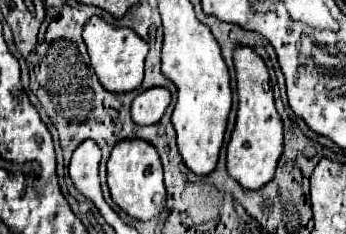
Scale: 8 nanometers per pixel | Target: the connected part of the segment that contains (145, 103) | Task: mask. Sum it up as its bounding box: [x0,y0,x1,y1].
[132,86,170,126]

